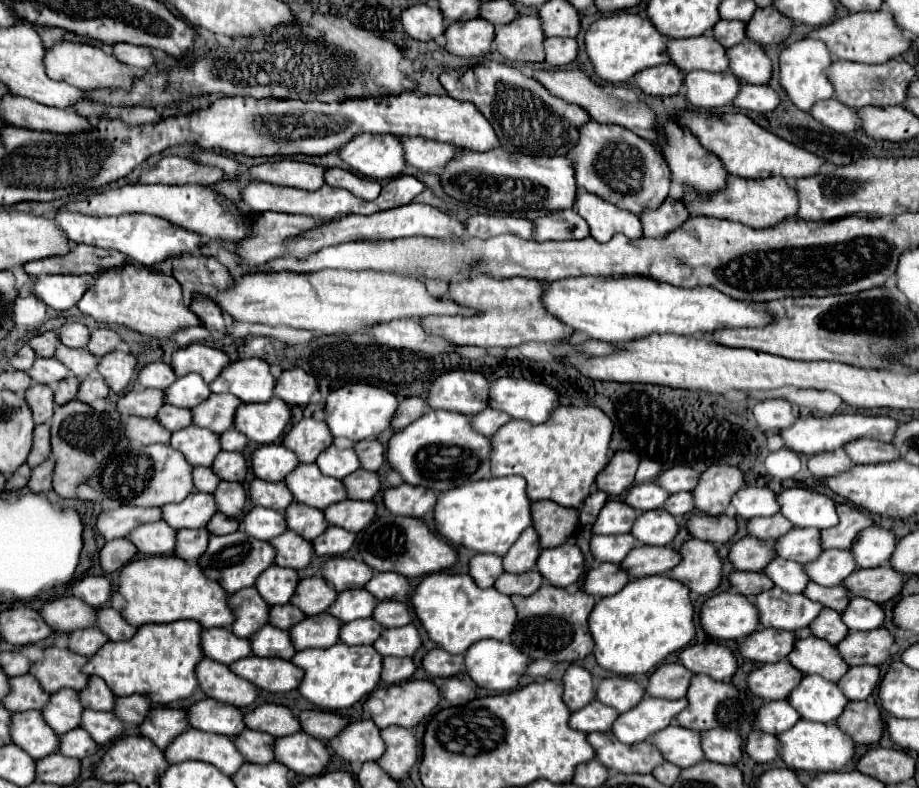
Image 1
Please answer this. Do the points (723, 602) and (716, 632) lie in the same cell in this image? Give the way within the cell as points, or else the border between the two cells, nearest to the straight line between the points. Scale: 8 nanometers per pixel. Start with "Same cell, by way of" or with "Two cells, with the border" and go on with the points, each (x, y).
Same cell, by way of (714, 628)

